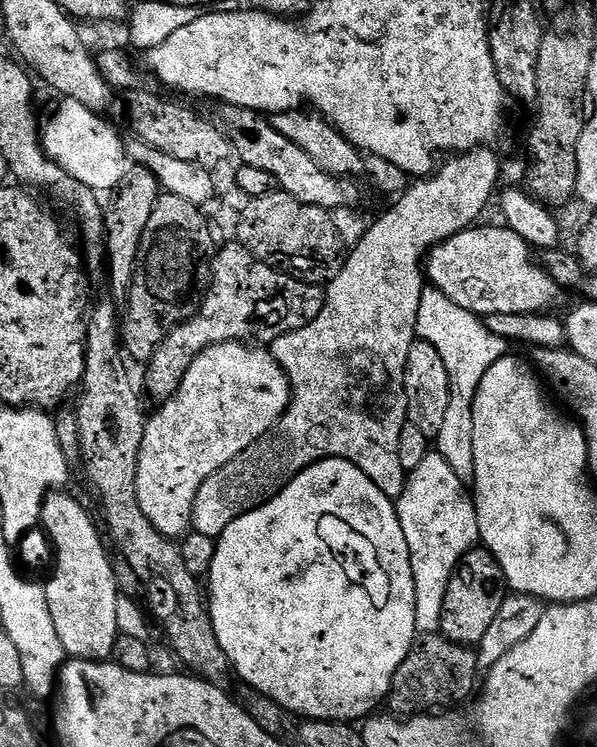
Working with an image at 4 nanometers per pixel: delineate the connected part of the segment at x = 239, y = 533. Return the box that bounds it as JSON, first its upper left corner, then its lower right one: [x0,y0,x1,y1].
[206,458,418,722]

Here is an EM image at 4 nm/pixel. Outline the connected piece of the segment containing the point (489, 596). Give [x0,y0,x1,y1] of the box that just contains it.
[439,546,509,645]

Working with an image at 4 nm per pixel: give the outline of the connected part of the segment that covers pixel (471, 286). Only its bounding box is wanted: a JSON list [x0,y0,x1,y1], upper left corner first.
[426,226,562,318]

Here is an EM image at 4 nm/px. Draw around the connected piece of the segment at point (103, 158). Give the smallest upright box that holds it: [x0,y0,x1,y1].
[43,100,130,194]

